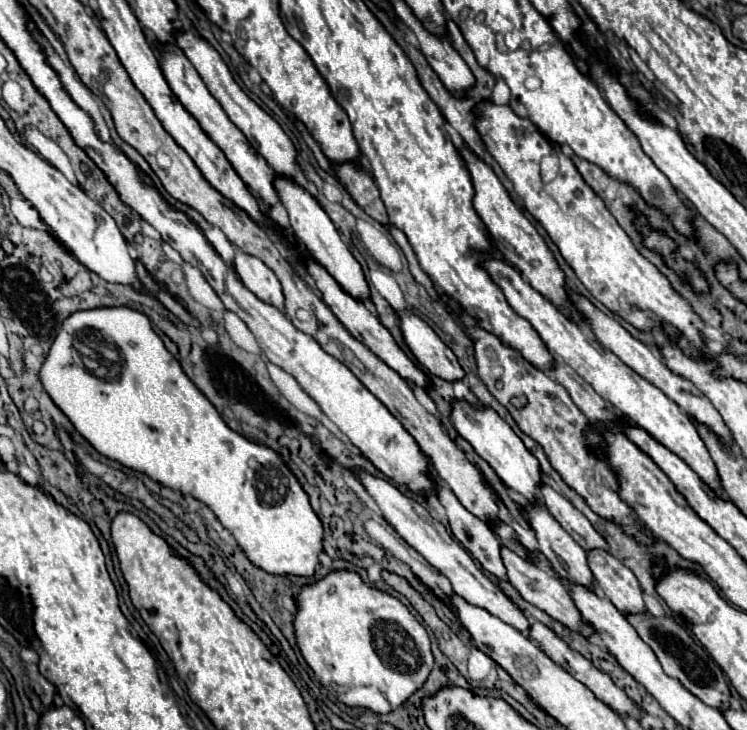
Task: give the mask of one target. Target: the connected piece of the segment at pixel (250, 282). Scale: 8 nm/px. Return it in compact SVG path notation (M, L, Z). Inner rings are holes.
M236 252L234 268L248 290L252 290L260 300L284 310L282 286L280 286L276 274L260 258L244 254L244 252Z

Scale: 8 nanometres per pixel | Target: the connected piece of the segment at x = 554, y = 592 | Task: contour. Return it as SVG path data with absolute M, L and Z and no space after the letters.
M500 544L500 556L502 556L504 568L506 568L508 582L522 594L522 598L524 598L526 602L530 602L530 604L534 604L536 608L544 610L548 616L552 616L554 620L562 622L562 624L568 626L570 630L576 630L576 632L580 632L580 634L584 634L584 636L592 636L592 634L594 634L594 628L592 628L590 624L586 624L586 622L580 618L580 612L576 610L576 606L574 606L574 602L572 602L568 590L564 588L564 584L562 584L556 576L552 576L552 574L540 570L538 566L534 566L534 564L528 562L528 560L524 562L524 558L520 558L516 552L508 550L508 548L502 546L502 544Z

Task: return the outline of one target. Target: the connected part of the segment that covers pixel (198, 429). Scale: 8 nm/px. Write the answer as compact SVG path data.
M96 308L96 310L82 310L82 312L74 312L70 318L64 320L62 330L58 332L44 364L40 370L40 382L44 386L44 390L48 392L48 396L54 400L54 404L68 416L68 420L74 424L74 428L106 458L120 462L122 466L128 466L130 470L142 472L146 476L150 476L154 482L178 490L182 494L188 494L200 502L204 502L220 520L220 524L236 538L238 546L244 550L246 558L254 564L260 566L264 572L268 574L280 574L280 576L314 576L314 570L318 566L318 556L322 552L322 522L318 520L318 516L314 514L310 502L308 502L308 494L302 490L302 486L298 484L298 480L294 478L294 474L290 472L290 468L284 464L284 460L270 448L262 446L262 444L254 444L248 442L244 436L236 434L234 430L230 430L226 426L226 422L220 418L220 414L216 412L216 408L208 402L208 398L190 382L190 378L182 372L178 360L166 350L166 346L162 344L160 336L152 330L152 324L148 320L146 314L136 312L132 308Z

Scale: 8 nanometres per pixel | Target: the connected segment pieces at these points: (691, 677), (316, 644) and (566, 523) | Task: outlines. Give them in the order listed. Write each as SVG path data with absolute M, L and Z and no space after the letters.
M650 612L640 614L626 614L626 620L634 626L640 638L652 648L658 662L662 664L664 672L670 678L676 678L688 692L700 698L704 704L726 710L730 706L730 690L720 666L710 658L710 654L672 618L672 616L654 616Z
M340 570L302 588L296 602L298 648L322 686L342 704L388 714L424 686L434 666L430 638L398 598L364 584L356 572Z
M540 484L540 498L548 506L550 514L560 522L560 526L584 548L594 550L602 548L608 550L608 544L604 538L592 528L592 524L586 520L582 512L578 512L562 494L552 490L548 484Z

